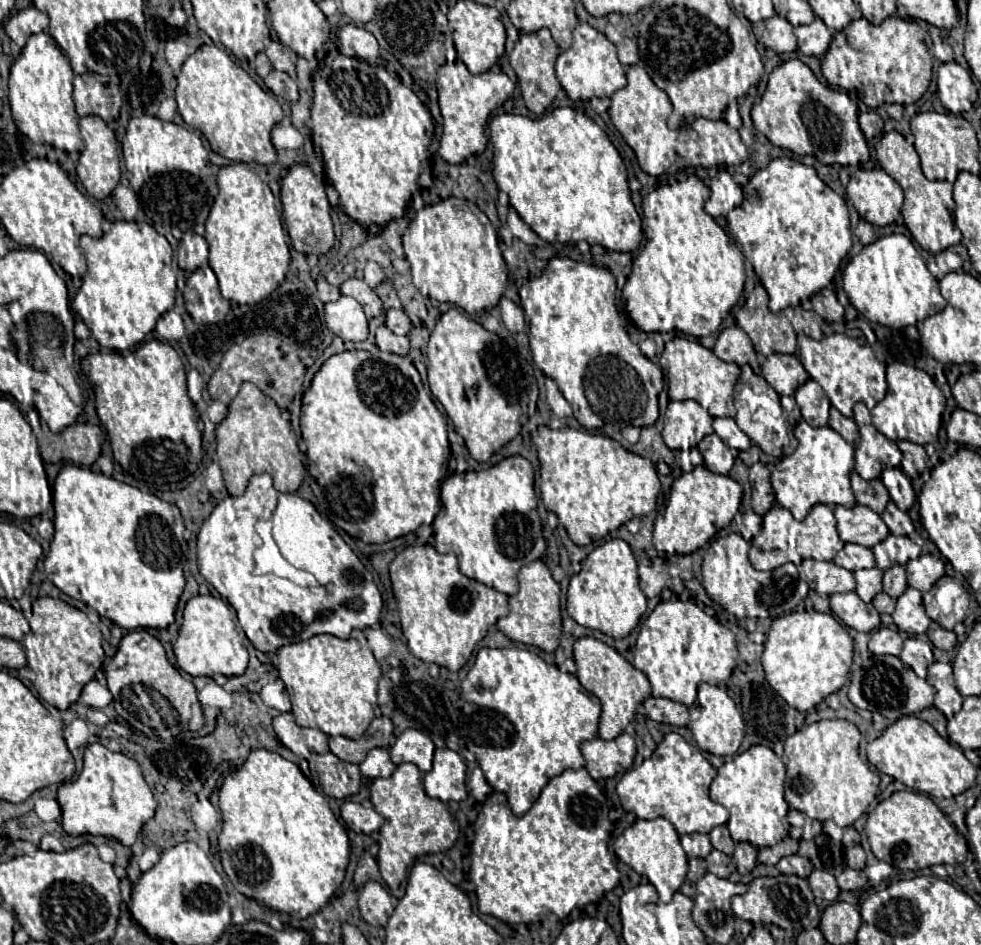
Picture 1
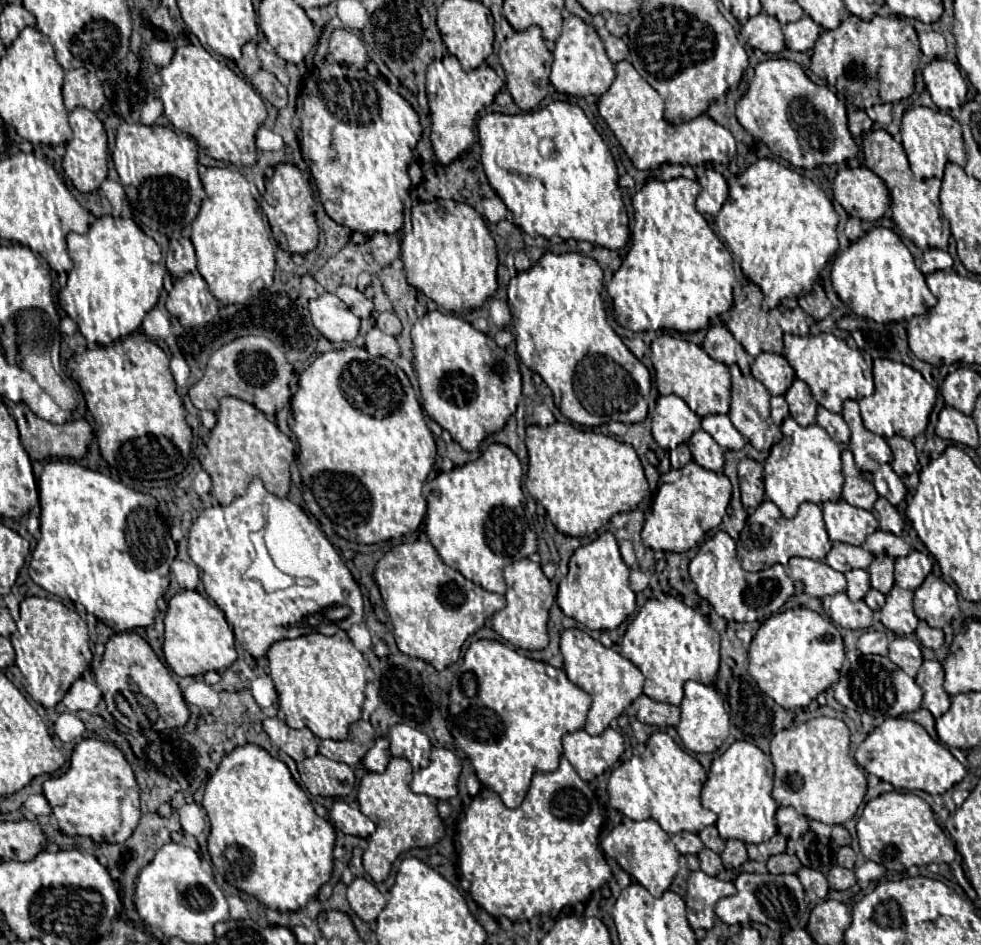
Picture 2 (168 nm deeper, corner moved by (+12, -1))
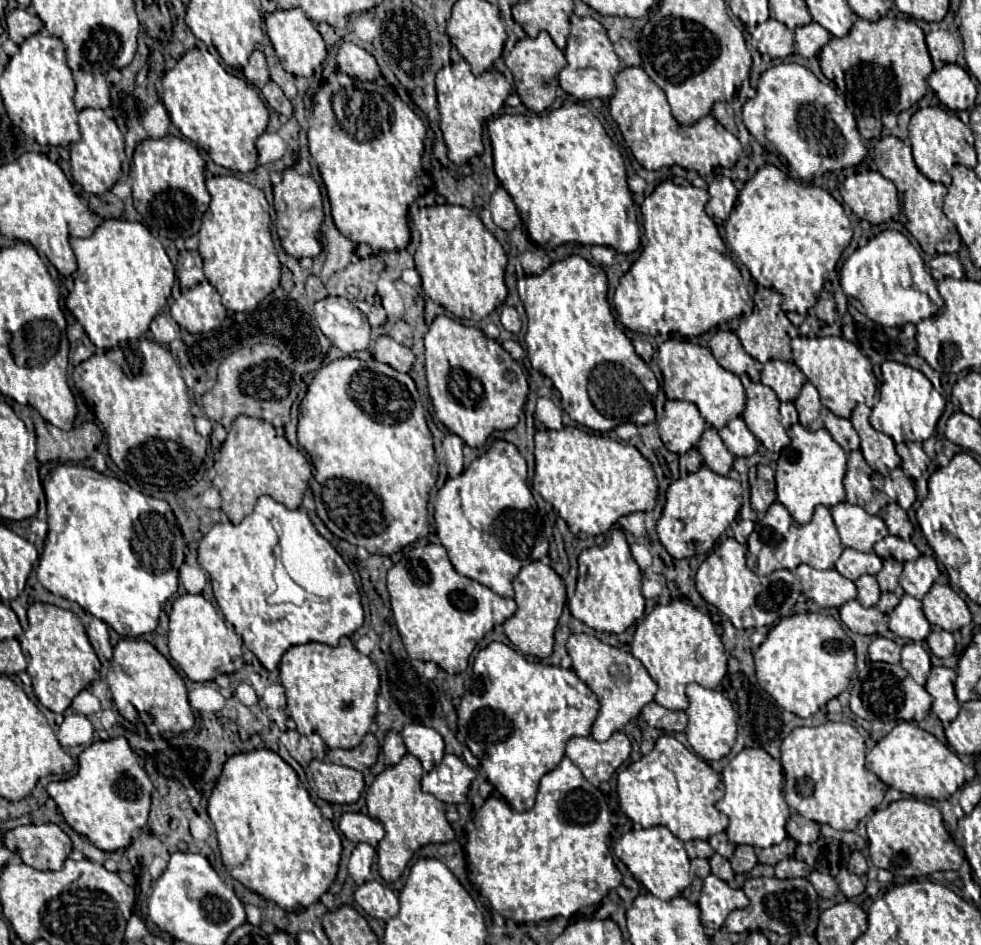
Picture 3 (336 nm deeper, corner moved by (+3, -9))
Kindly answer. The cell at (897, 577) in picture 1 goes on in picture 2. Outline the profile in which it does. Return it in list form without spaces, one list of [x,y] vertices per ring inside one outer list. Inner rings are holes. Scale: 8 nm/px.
[[[879,555],[873,559],[873,563],[869,565],[869,575],[871,575],[871,587],[881,591],[881,593],[889,593],[893,583],[893,559],[889,559],[887,555]]]

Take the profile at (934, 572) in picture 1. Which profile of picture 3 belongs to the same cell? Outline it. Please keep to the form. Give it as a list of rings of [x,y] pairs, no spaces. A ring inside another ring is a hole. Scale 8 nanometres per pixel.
[[[920,555],[916,561],[904,563],[904,571],[900,575],[900,587],[908,595],[922,599],[930,591],[930,587],[938,575],[940,575],[940,571],[938,571],[936,559]]]

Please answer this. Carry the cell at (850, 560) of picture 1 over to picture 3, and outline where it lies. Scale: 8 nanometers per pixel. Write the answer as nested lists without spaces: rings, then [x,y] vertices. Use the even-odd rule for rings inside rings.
[[[844,549],[840,559],[836,561],[836,571],[848,577],[850,581],[856,581],[862,575],[876,575],[882,569],[882,559],[870,553],[862,553],[856,549]]]

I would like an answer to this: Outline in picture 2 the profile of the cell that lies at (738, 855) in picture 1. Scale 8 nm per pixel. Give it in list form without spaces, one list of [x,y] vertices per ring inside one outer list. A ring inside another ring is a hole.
[[[737,839],[727,841],[727,847],[725,847],[725,851],[721,853],[721,859],[723,859],[725,869],[729,869],[729,871],[741,867],[741,865],[747,861],[745,843],[743,843],[743,841],[737,841]]]

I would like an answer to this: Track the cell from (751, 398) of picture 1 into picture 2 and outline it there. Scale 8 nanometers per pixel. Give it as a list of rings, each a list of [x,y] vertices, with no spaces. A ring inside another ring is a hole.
[[[729,367],[731,371],[731,409],[729,409],[729,419],[731,423],[737,427],[737,431],[741,431],[741,435],[757,449],[757,451],[769,451],[775,445],[775,437],[777,437],[777,427],[773,425],[771,417],[769,417],[769,393],[763,387],[763,383],[759,383],[757,379],[753,379],[751,375],[741,375],[741,371],[737,371],[737,367]]]

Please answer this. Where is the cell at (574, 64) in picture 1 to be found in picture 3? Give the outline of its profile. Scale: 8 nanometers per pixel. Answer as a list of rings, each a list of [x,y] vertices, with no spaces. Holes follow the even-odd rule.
[[[592,17],[578,19],[578,23],[574,23],[570,29],[564,55],[568,59],[568,65],[560,71],[558,81],[566,93],[574,95],[576,99],[588,99],[588,101],[594,97],[602,97],[602,99],[612,97],[612,93],[616,91],[614,75],[622,69],[622,61],[614,53],[612,41],[608,39],[608,33],[602,27],[602,23],[598,23]]]

